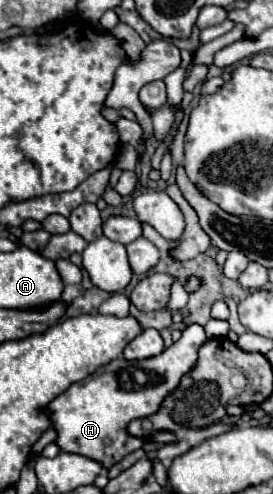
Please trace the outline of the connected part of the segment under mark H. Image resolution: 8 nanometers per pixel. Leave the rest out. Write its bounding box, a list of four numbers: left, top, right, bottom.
[45,324,205,468]

